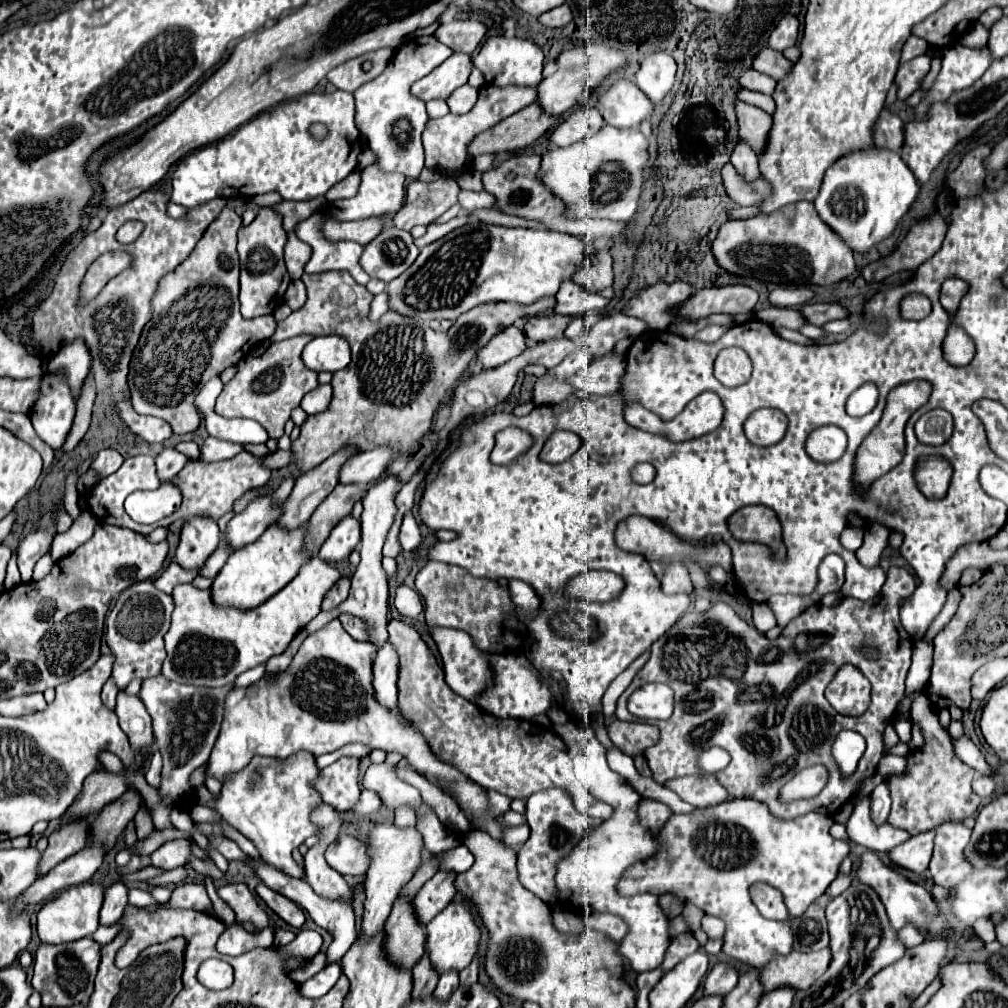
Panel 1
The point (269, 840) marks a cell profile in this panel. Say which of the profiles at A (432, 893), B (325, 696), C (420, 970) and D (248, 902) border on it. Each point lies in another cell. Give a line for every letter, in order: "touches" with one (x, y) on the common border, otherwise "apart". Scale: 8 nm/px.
A: apart
B: touches (270, 757)
C: apart
D: apart

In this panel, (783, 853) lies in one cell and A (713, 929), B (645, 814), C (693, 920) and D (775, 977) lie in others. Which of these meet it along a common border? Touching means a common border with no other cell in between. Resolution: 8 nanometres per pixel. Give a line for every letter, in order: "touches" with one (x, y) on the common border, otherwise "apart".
A: touches (720, 919)
B: touches (664, 824)
C: touches (696, 906)
D: touches (777, 954)

